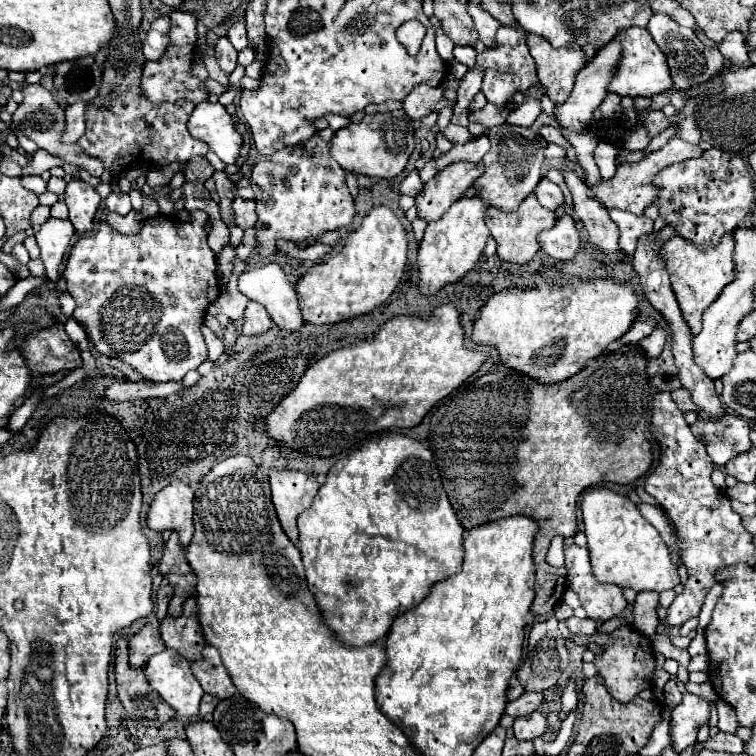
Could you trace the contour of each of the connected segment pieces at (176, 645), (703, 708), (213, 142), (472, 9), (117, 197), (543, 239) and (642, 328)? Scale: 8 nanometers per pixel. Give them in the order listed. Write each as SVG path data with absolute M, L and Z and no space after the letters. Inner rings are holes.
M197 611L179 617L167 615L161 623L161 637L169 649L177 649L177 653L189 661L201 657L201 651L207 645L201 623L197 619Z
M677 681L677 686L683 695L683 701L671 713L671 733L673 733L673 749L681 753L685 747L695 745L699 727L709 721L713 701L687 693L685 683L681 681Z
M199 103L189 121L187 121L189 133L201 141L207 141L211 151L225 163L235 163L239 157L241 147L241 135L235 131L235 121L225 111L221 103Z
M469 3L469 15L473 17L475 21L475 29L479 31L479 39L487 45L487 47L497 47L497 41L495 41L495 33L497 29L501 27L501 23L491 17L485 9L481 9L479 5L475 3Z
M111 193L105 199L105 205L107 205L107 211L115 211L119 215L127 215L131 211L131 201L127 193Z
M571 215L559 217L551 229L541 231L539 243L541 243L541 251L545 251L547 255L559 261L573 259L573 255L579 249L579 233L575 229Z
M649 317L645 320L637 319L630 330L621 337L622 343L638 343L640 340L648 337L654 328L656 323L653 318Z

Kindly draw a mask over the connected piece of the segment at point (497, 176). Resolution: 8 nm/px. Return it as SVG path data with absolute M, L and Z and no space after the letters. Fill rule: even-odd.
M507 123L493 127L489 131L489 139L491 149L481 159L481 163L485 165L485 173L475 181L475 187L479 189L485 203L501 207L503 211L513 211L541 181L541 163L545 159L543 151L547 147L547 141L531 127Z

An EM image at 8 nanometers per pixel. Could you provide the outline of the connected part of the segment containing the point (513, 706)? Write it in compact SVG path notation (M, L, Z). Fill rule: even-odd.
M525 691L517 701L507 703L505 713L511 717L519 717L519 715L529 715L535 709L539 709L539 705L543 703L545 693L543 691Z

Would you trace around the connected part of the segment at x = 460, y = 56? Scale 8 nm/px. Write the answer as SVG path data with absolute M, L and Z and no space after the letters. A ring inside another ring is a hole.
M455 47L453 55L455 55L455 61L459 61L459 63L463 63L467 67L475 67L475 63L477 63L477 51L475 49Z

